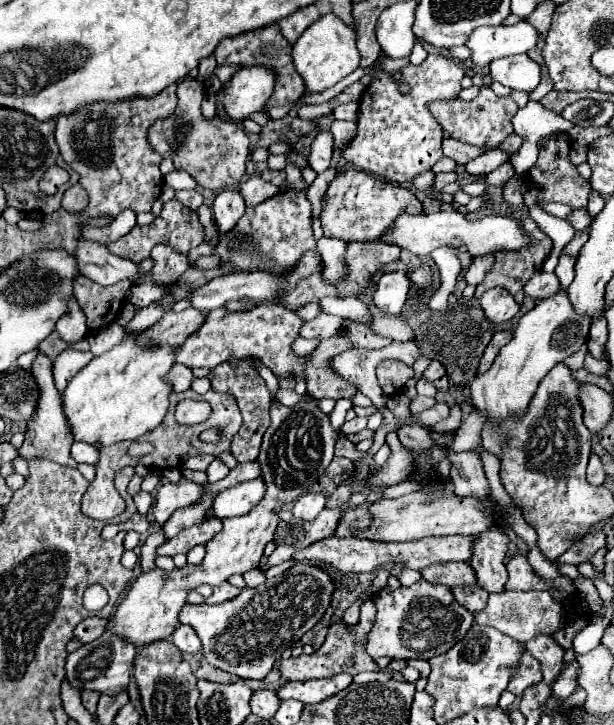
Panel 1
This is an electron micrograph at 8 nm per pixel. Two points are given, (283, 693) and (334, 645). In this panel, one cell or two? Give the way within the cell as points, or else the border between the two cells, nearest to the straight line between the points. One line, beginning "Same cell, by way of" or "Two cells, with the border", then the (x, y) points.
Two cells, with the border (283, 681), (288, 682), (320, 680), (323, 678), (335, 677), (340, 673), (348, 673), (348, 675), (353, 676)

